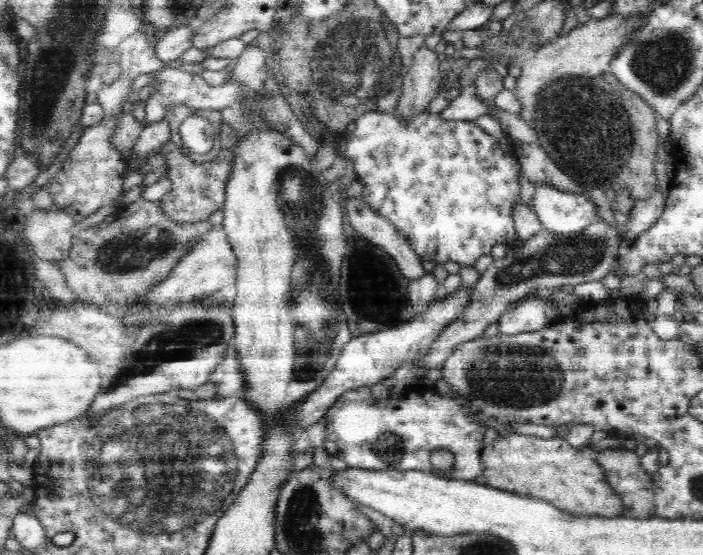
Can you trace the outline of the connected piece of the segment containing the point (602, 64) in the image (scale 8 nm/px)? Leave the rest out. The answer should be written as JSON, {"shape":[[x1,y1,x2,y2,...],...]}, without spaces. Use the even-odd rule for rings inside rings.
{"shape":[[607,16,602,20,590,20,578,25,565,36,557,37,554,41,543,46,528,60,522,62,521,74,516,78,514,94,517,102,522,105,522,114,518,115,531,125,536,114,539,94,554,81,564,76,598,76,608,71,610,62,625,48,631,35,638,26,643,24,639,16]]}

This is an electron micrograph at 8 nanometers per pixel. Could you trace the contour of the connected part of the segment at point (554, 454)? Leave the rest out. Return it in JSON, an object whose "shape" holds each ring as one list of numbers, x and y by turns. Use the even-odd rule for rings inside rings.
{"shape":[[516,432,498,436,492,446,490,444,482,446,481,460,483,472,480,480,492,488,498,488,505,492,518,492,520,496,548,500,556,508,572,512,571,515,574,516,619,517,623,514,622,498,612,490,606,481,604,468,595,462,594,457,588,456,583,449,572,447,565,437,544,439]]}

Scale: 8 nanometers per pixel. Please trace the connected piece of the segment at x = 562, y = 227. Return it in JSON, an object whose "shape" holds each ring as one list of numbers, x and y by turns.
{"shape":[[534,184,530,208,542,223,542,230,554,235,572,235,584,231,598,218,598,207,588,195,562,191,549,184]]}

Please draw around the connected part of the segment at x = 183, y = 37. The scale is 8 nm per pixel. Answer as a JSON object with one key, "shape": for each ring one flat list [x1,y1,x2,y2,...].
{"shape":[[184,25,180,28,168,29,156,44,156,55,158,59,167,64,176,63,182,54,192,48,192,38,194,38,195,28]]}

